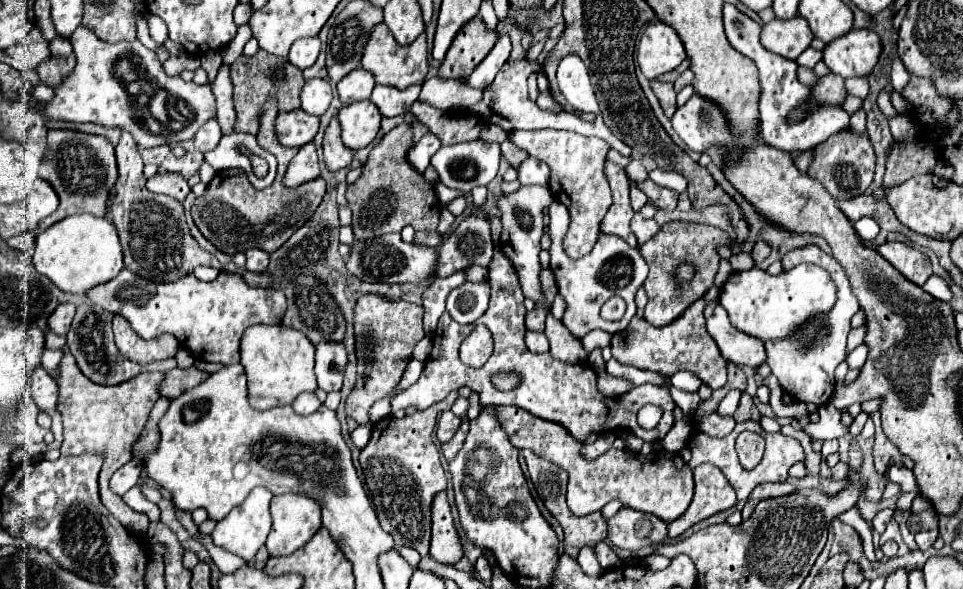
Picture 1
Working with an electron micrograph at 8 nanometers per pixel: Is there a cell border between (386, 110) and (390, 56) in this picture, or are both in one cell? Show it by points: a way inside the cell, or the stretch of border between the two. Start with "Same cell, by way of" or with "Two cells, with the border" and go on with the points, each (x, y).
Two cells, with the border (376, 84), (382, 84), (388, 87), (398, 88), (401, 90), (405, 90), (405, 88), (414, 85), (422, 85)

